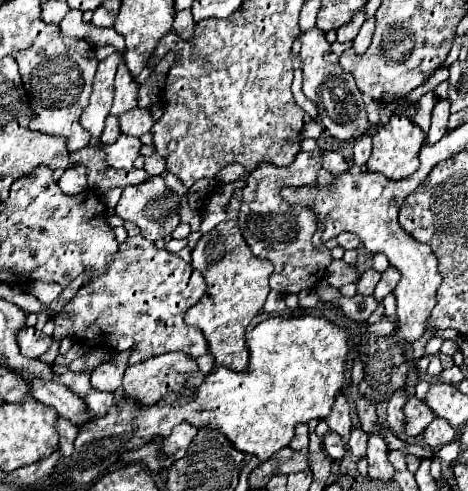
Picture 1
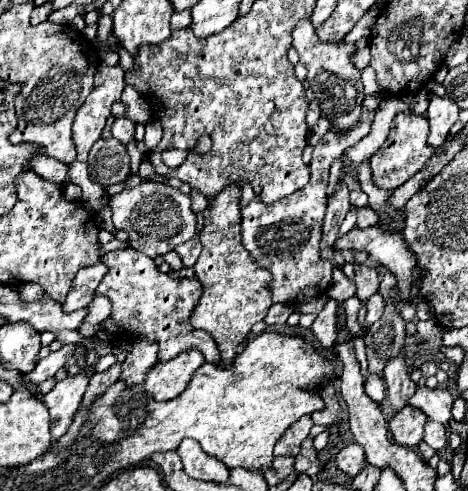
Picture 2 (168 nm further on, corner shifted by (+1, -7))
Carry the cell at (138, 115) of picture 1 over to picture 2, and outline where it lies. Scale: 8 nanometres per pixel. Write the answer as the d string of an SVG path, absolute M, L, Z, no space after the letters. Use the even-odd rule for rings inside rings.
M116 118L112 124L112 136L120 140L122 144L128 144L134 140L134 122L128 118Z

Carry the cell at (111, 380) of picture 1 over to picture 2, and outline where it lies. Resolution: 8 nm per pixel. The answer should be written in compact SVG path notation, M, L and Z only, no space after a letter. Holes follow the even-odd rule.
M140 340L134 344L134 350L122 362L122 376L126 384L144 384L146 374L158 362L158 344L156 340Z

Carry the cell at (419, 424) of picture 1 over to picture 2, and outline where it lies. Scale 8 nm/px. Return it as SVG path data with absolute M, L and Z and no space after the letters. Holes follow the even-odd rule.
M406 404L402 410L398 410L394 414L388 428L390 428L390 434L396 440L396 444L414 448L422 440L426 420L428 418L424 416L424 412L420 412L416 408L412 408L410 404Z

